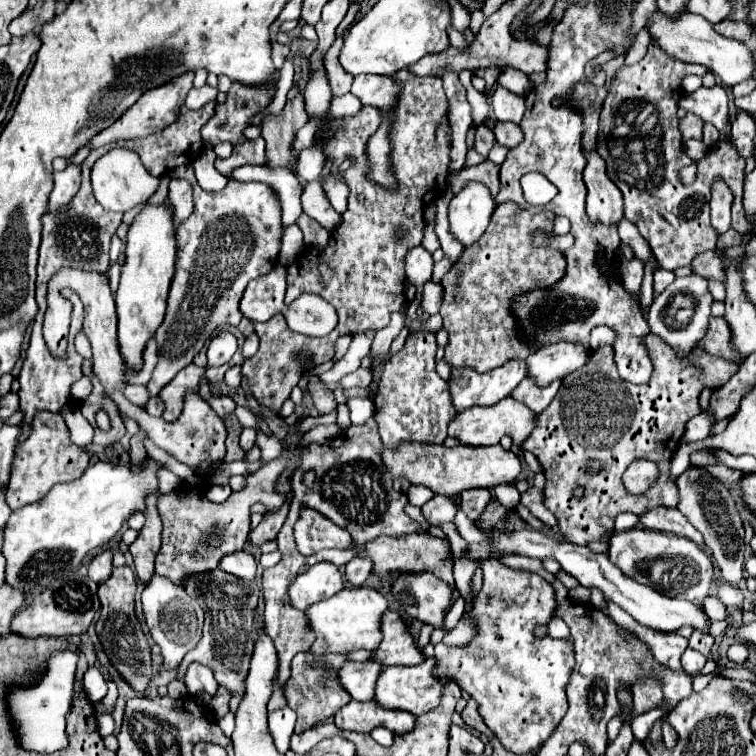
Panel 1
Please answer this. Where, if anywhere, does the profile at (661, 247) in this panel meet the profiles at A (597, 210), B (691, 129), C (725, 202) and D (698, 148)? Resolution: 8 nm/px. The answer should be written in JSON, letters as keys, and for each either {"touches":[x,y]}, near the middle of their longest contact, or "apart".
{"A":{"touches":[612,181]},"B":{"touches":[680,131]},"C":{"touches":[709,204]},"D":{"touches":[688,153]}}

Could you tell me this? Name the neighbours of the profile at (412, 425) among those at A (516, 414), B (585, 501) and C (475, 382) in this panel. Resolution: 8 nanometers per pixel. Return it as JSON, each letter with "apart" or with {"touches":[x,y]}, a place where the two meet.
{"A":{"touches":[450,423]},"B":"apart","C":{"touches":[452,397]}}

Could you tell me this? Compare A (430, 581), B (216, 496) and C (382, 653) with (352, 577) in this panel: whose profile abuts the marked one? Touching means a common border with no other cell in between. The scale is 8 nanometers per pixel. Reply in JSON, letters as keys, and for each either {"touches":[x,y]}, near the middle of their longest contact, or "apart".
{"A":"apart","B":"apart","C":"apart"}

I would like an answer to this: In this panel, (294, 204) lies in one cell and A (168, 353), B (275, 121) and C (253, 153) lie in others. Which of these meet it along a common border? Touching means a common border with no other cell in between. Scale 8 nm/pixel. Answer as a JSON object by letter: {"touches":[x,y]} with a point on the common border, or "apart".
{"A":{"touches":[270,188]},"B":{"touches":[279,166]},"C":{"touches":[246,164]}}

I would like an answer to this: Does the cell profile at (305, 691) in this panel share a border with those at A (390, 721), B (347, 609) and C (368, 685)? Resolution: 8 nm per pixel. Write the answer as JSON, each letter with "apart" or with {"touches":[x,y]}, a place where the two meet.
{"A":{"touches":[340,707]},"B":{"touches":[326,653]},"C":{"touches":[342,683]}}

